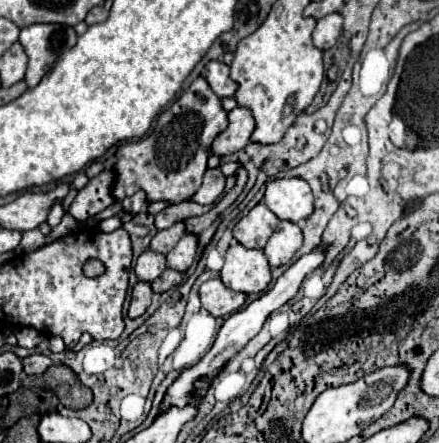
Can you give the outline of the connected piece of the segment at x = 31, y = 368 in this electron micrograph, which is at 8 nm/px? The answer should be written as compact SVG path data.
M29 355L21 363L23 363L23 371L27 375L41 375L53 361L45 355Z

